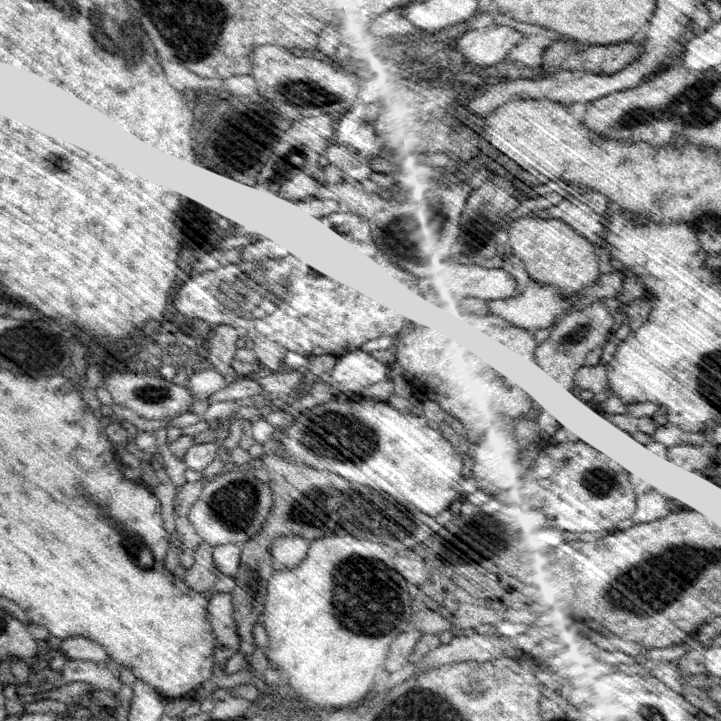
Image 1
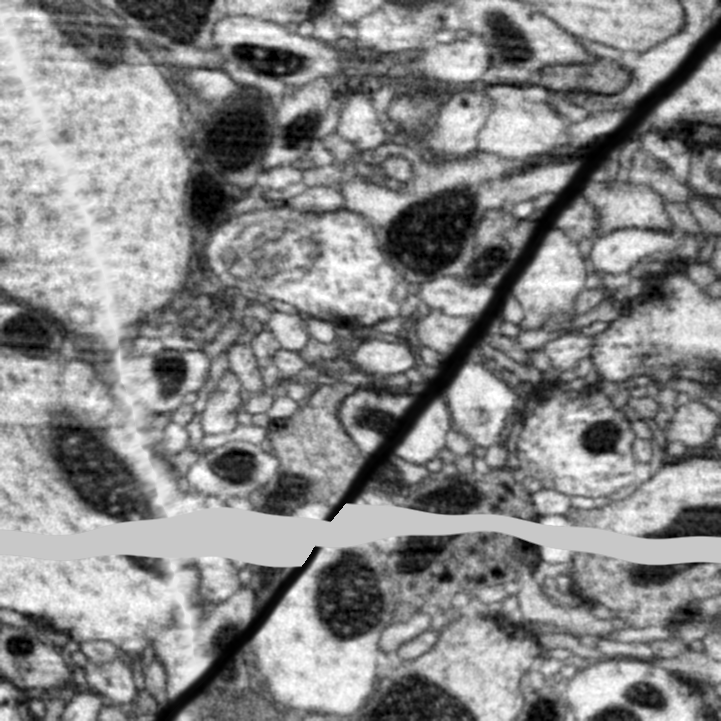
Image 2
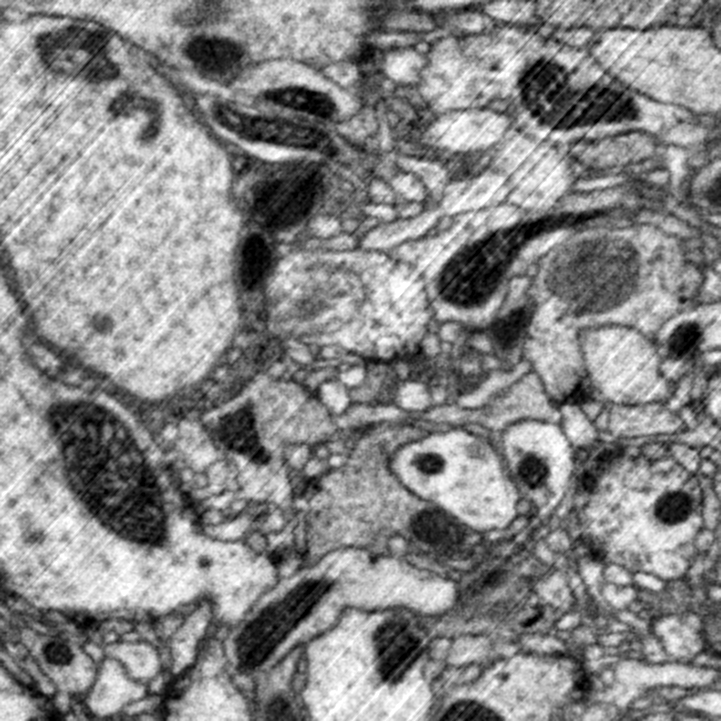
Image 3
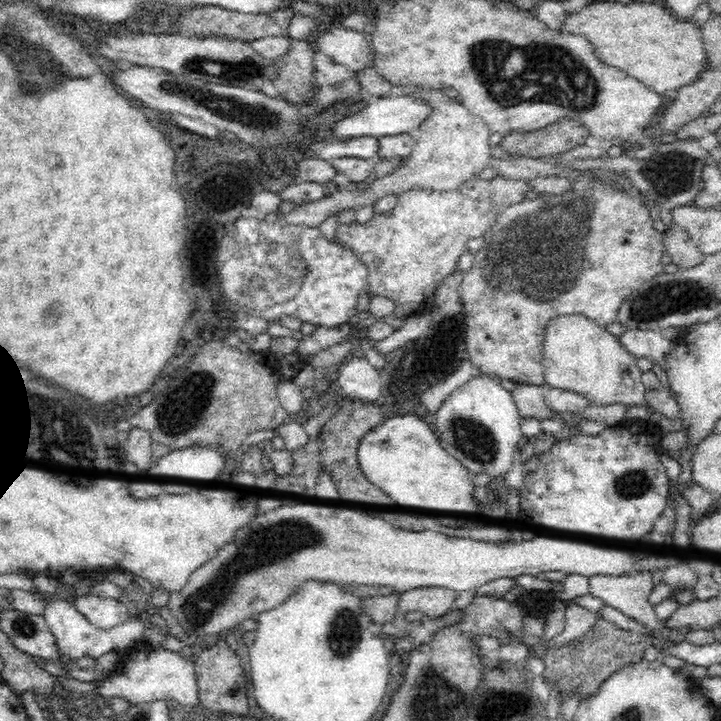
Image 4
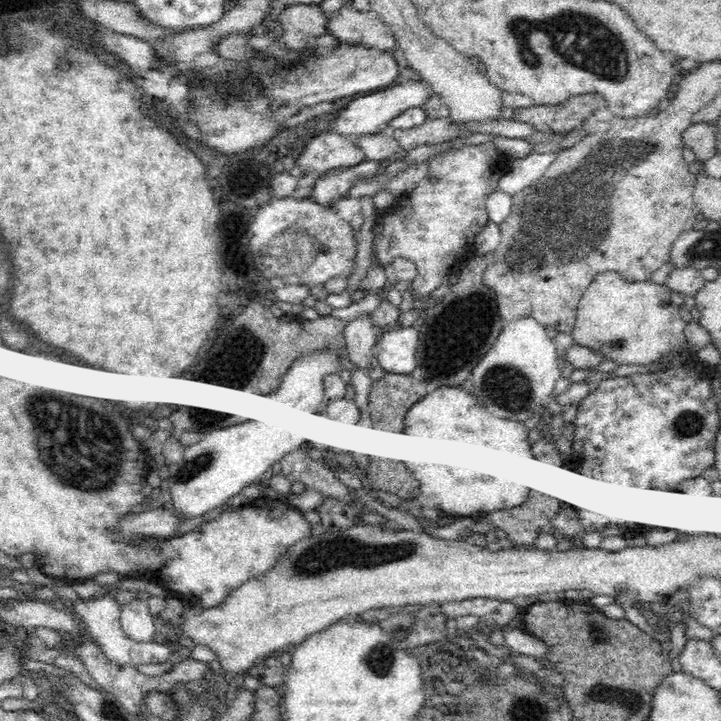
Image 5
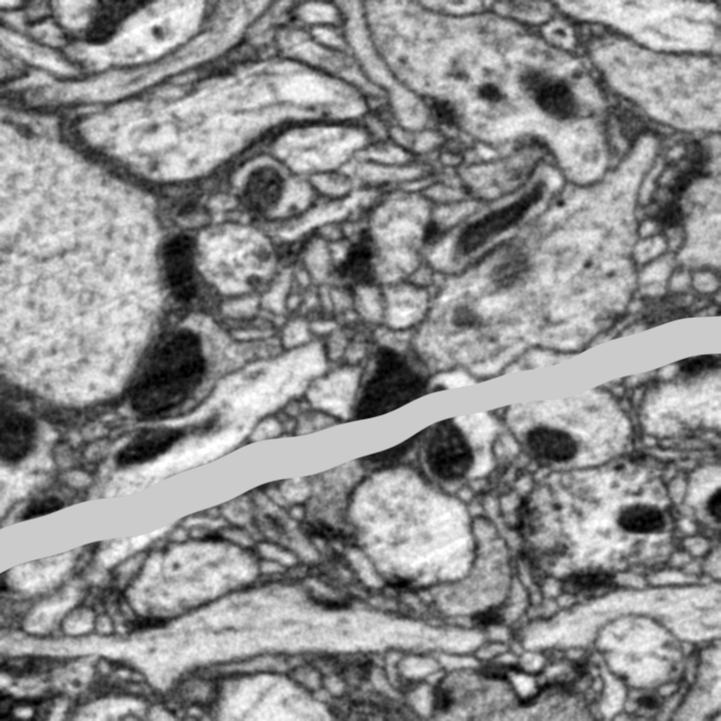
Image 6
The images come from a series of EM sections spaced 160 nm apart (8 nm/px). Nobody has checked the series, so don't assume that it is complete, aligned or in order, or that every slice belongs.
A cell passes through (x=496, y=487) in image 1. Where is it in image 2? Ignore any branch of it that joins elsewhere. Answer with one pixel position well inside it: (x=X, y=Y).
(x=478, y=402)

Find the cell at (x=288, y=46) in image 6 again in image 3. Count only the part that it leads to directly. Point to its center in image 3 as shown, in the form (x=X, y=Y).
(x=404, y=66)

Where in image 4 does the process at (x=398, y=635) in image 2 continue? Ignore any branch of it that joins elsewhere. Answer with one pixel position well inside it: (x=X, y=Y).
(x=430, y=601)

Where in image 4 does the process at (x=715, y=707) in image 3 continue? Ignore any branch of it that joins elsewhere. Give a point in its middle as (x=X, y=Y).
(x=720, y=653)

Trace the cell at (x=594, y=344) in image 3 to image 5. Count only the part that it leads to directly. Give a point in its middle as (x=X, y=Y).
(x=633, y=323)

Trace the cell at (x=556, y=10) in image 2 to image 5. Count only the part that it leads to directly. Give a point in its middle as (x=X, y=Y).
(x=704, y=26)

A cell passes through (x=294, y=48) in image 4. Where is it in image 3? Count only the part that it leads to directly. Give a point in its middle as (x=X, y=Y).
(x=357, y=131)

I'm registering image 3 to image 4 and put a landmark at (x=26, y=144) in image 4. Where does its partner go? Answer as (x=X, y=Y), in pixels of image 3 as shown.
(x=78, y=164)

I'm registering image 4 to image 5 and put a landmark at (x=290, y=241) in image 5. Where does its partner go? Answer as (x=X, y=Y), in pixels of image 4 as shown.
(x=257, y=263)

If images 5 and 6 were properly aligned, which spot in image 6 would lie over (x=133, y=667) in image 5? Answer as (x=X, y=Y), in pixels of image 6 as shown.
(x=60, y=688)

